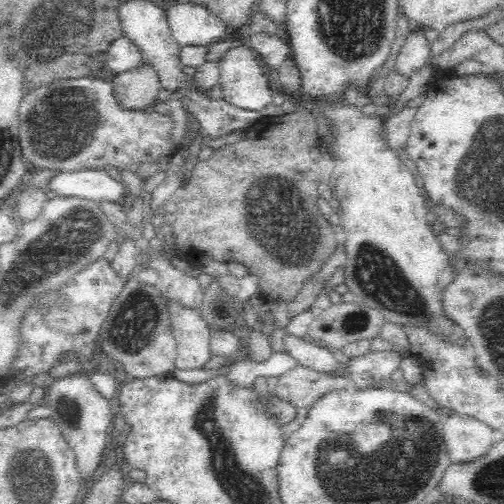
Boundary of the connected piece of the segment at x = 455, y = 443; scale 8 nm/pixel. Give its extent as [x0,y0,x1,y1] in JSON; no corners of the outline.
[443,413,496,463]

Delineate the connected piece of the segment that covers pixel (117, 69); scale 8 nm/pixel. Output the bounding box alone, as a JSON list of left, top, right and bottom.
[106,36,145,75]

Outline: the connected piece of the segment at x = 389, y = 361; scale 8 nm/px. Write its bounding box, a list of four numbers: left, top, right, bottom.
[350,348,404,390]

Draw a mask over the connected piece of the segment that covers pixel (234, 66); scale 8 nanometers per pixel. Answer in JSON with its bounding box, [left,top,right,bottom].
[220,44,278,112]

